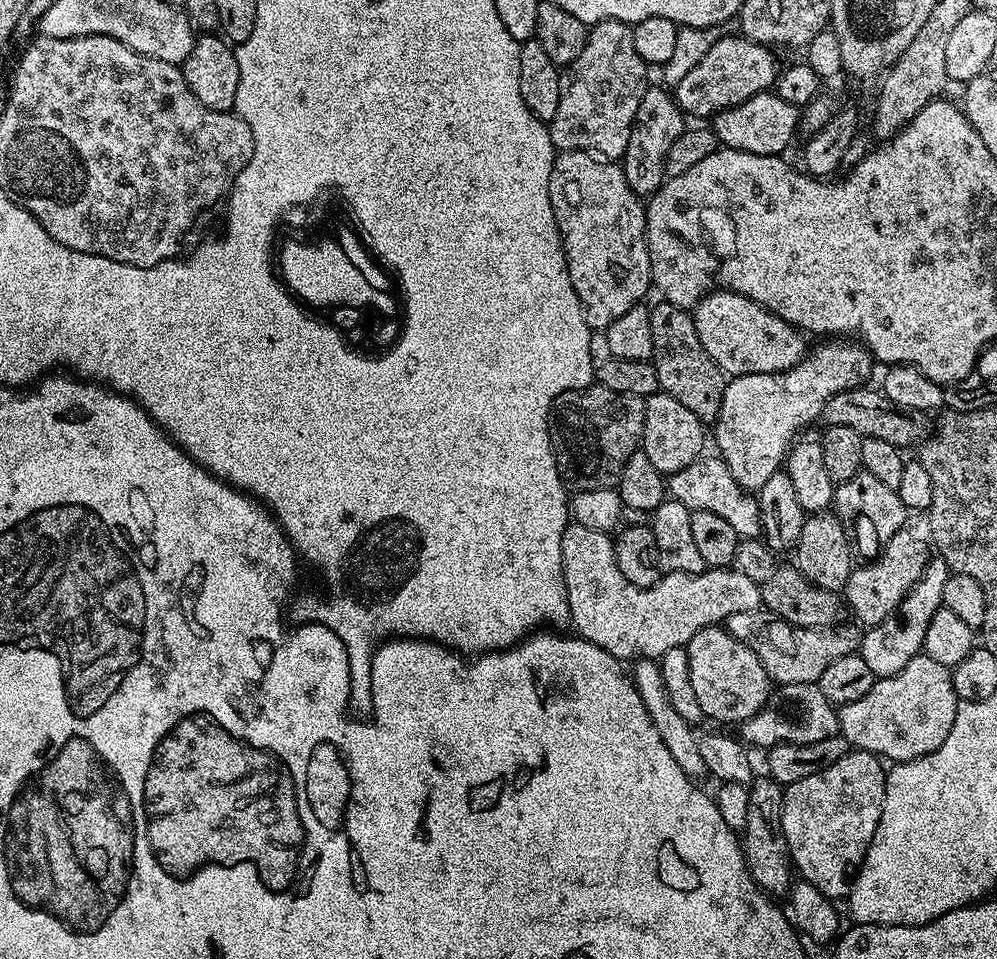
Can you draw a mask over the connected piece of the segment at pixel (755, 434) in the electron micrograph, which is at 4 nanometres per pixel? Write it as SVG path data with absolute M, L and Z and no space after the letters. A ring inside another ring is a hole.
M832 338L820 342L816 349L809 351L803 360L799 360L789 372L774 374L750 374L749 376L733 376L724 385L722 394L722 410L714 425L716 431L716 448L721 460L726 462L730 474L745 490L759 490L774 473L781 471L789 448L801 435L807 424L819 421L824 415L824 403L831 396L844 392L847 388L859 388L872 372L874 357L863 343L849 342L844 338Z

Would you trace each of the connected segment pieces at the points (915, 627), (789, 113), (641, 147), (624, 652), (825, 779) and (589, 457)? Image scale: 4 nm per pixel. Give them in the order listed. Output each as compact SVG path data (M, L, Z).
M939 554L933 555L928 561L922 578L904 596L896 611L882 622L871 625L861 635L858 654L866 662L866 666L874 670L878 678L898 674L898 670L902 670L906 662L910 662L910 658L923 653L926 626L930 626L930 618L934 618L934 614L942 606L942 590L946 586L948 575L950 575L948 563Z
M775 91L759 92L754 98L738 106L717 112L710 127L716 133L717 141L725 148L742 150L750 154L779 156L787 153L788 143L798 136L801 109L786 102Z
M649 86L646 94L642 94L642 103L638 105L638 114L634 118L634 126L630 130L630 142L626 146L622 157L622 167L626 174L626 182L630 182L630 190L634 190L637 196L647 198L660 189L666 177L664 174L664 159L670 154L670 146L674 146L674 138L684 133L686 127L686 114L676 103L676 97L667 87Z
M575 522L568 523L562 534L562 570L566 582L568 615L575 635L589 640L594 646L606 650L616 660L635 662L641 658L655 661L666 650L685 647L698 630L723 625L734 614L756 612L761 607L760 585L750 582L746 574L737 572L735 567L708 568L698 574L668 572L661 575L659 582L649 588L634 586L626 582L618 562L614 562L613 537L606 532L590 530Z
M849 750L838 762L818 770L798 782L787 785L784 790L782 806L782 830L786 834L788 849L792 855L793 869L807 887L821 892L829 898L847 897L852 881L864 864L864 855L868 852L882 818L882 798L884 797L885 765L881 757L873 752Z
M598 383L564 392L557 398L552 404L548 433L552 435L552 453L556 456L560 478L565 485L572 487L573 484L573 489L582 492L616 488L619 485L622 466L626 466L630 454L641 447L644 438L644 402L645 397L606 390Z

